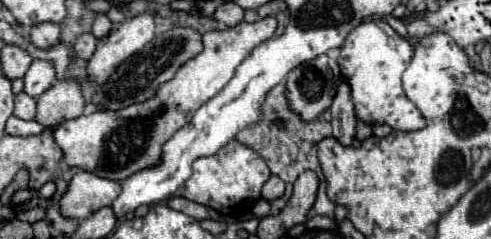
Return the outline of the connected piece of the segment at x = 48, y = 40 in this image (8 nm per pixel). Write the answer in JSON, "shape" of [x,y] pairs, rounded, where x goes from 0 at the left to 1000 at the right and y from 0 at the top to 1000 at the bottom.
{"shape":[[[110,92],[69,100],[61,126],[61,159],[65,184],[73,184],[77,201],[102,201],[122,167],[122,109]]]}

